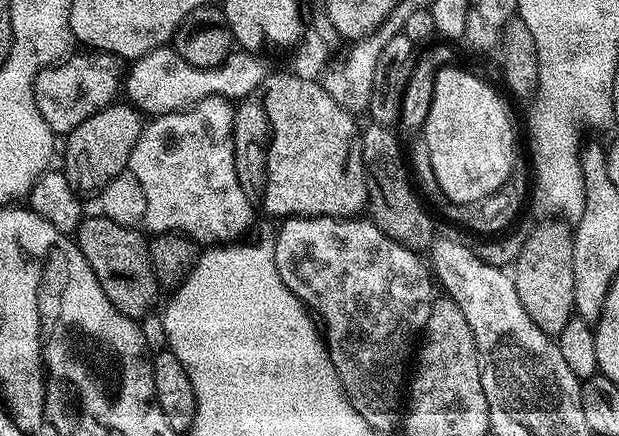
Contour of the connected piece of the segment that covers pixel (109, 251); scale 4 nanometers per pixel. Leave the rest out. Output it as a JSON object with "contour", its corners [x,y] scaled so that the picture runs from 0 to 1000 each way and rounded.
{"contour":[[[150,491],[131,502],[120,548],[129,564],[129,580],[152,619],[171,683],[197,720],[216,736],[228,736],[247,713],[252,697],[255,654],[246,603],[239,589],[239,562],[234,544],[225,541],[220,523],[205,523],[191,509],[178,509],[178,500]]]}

